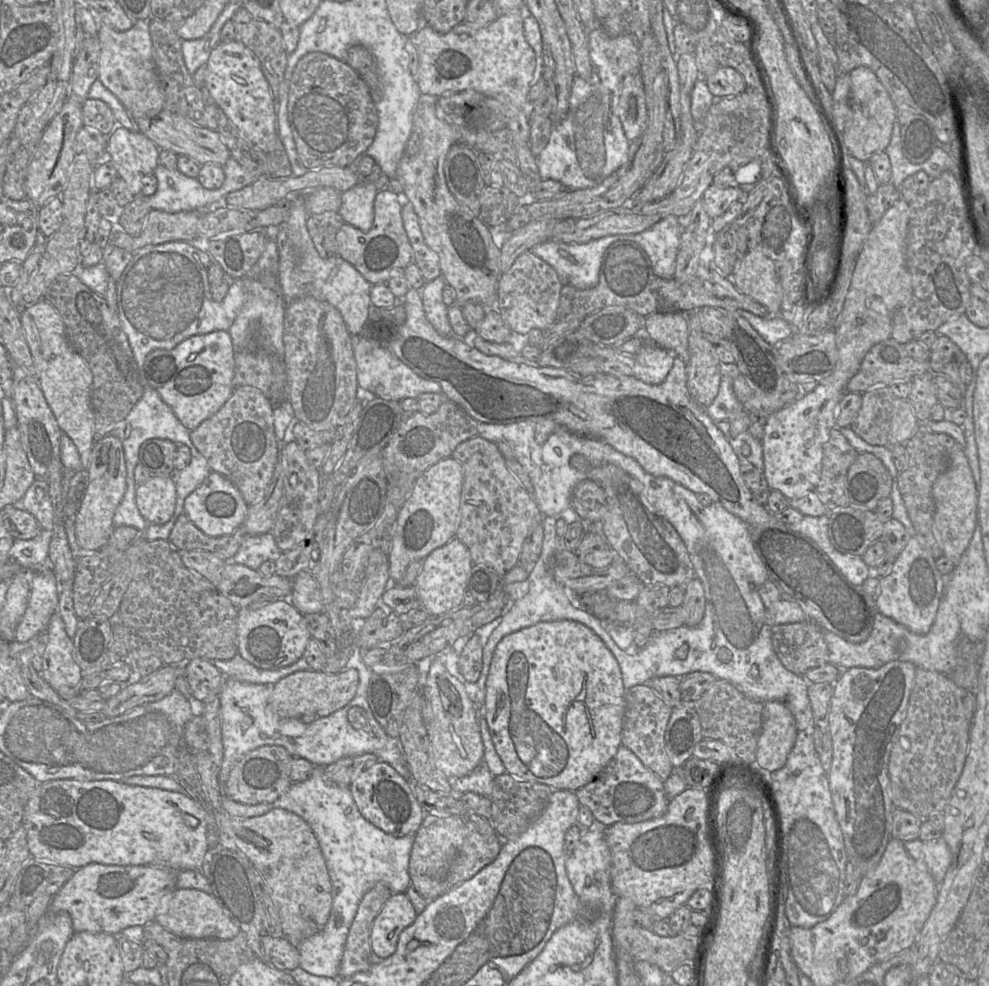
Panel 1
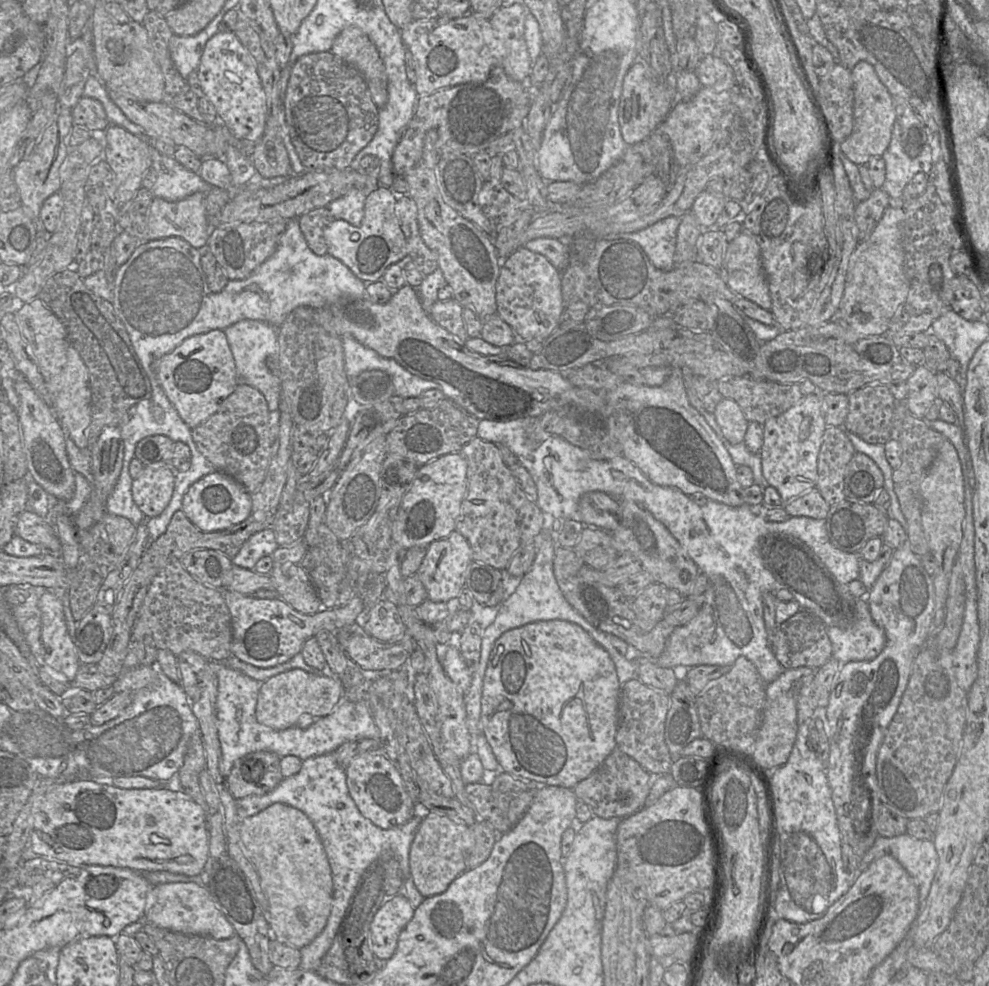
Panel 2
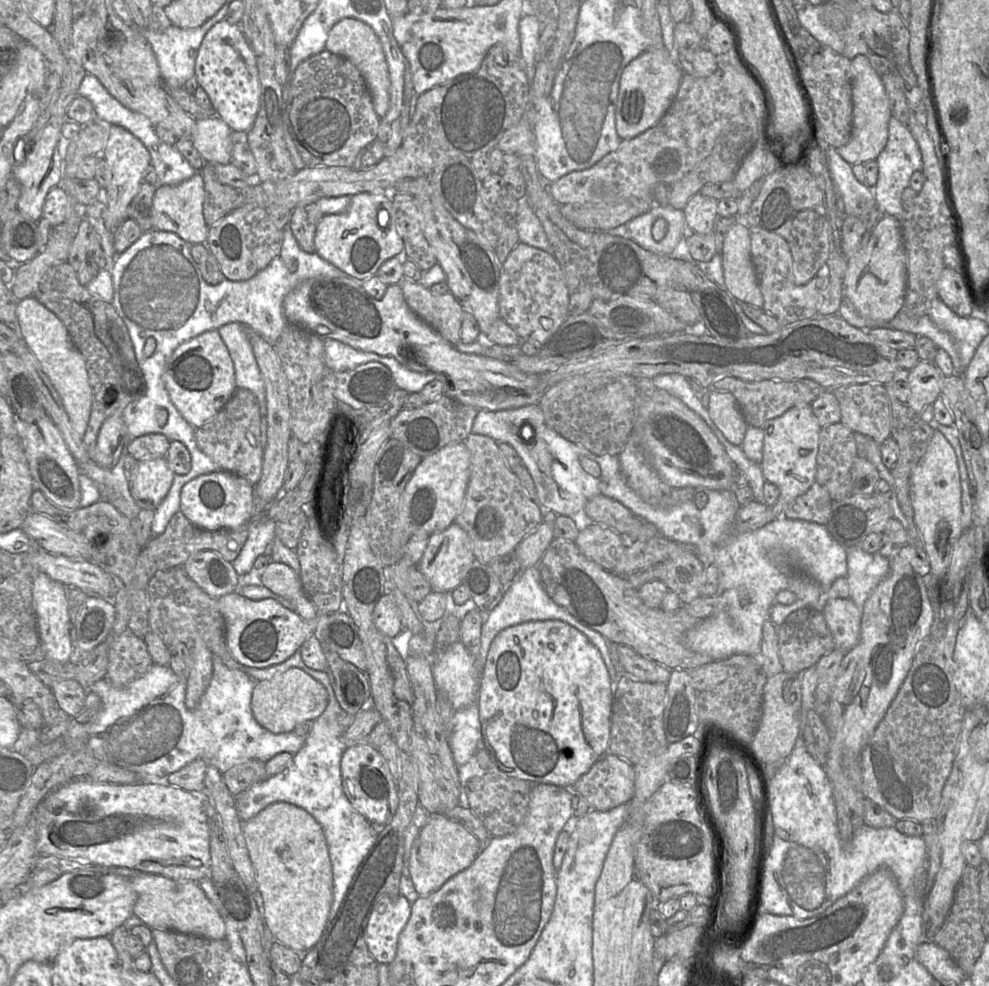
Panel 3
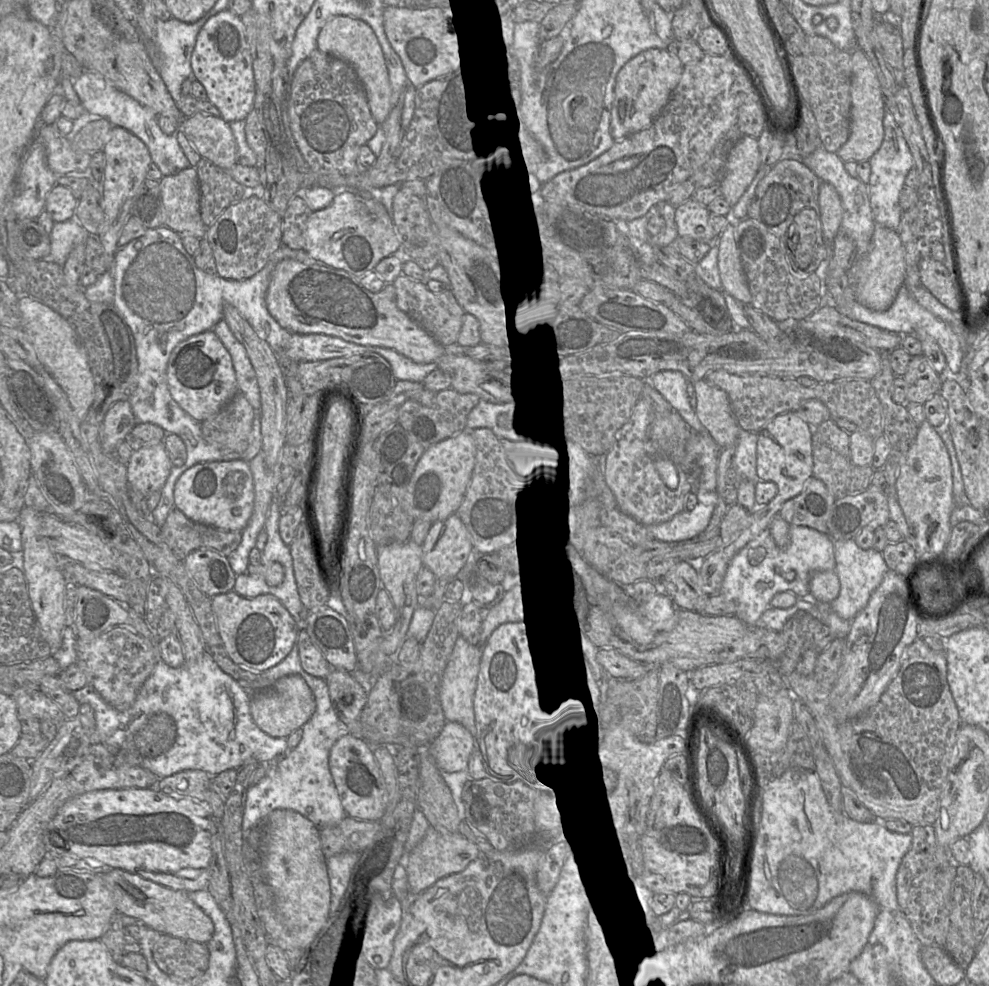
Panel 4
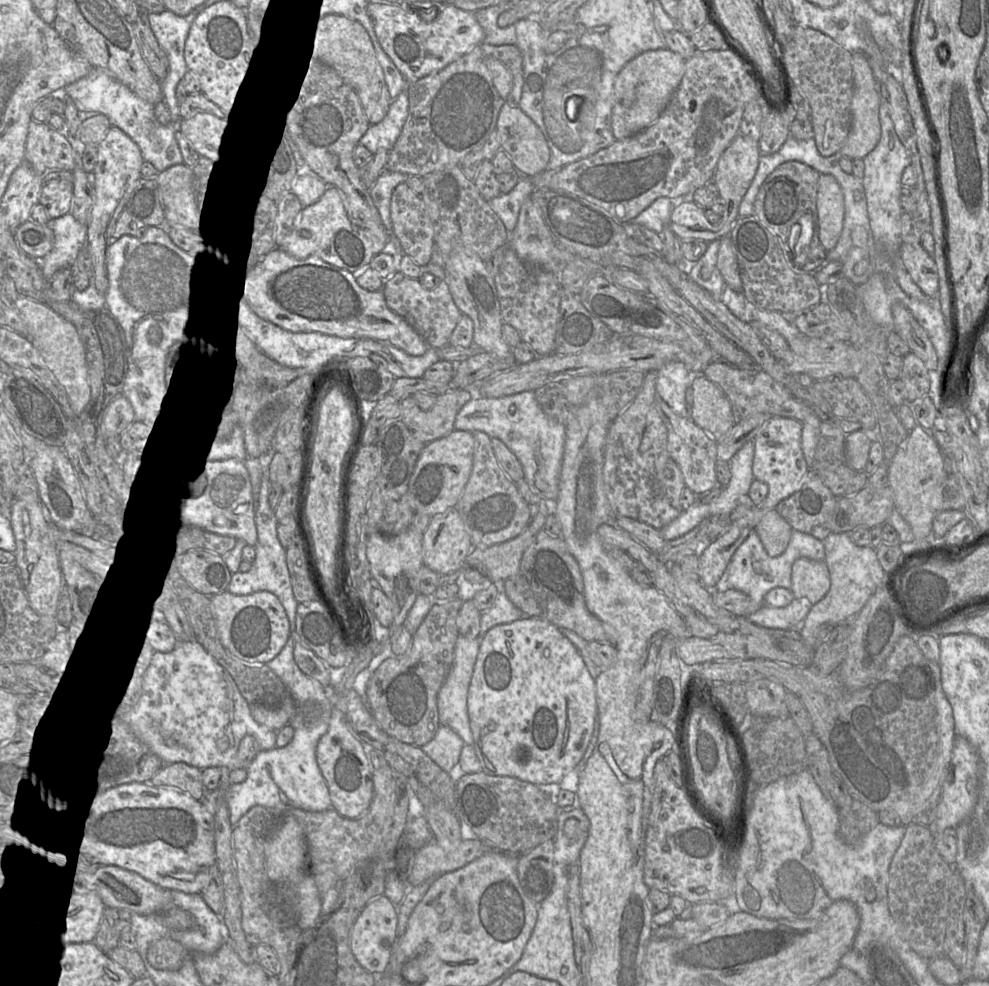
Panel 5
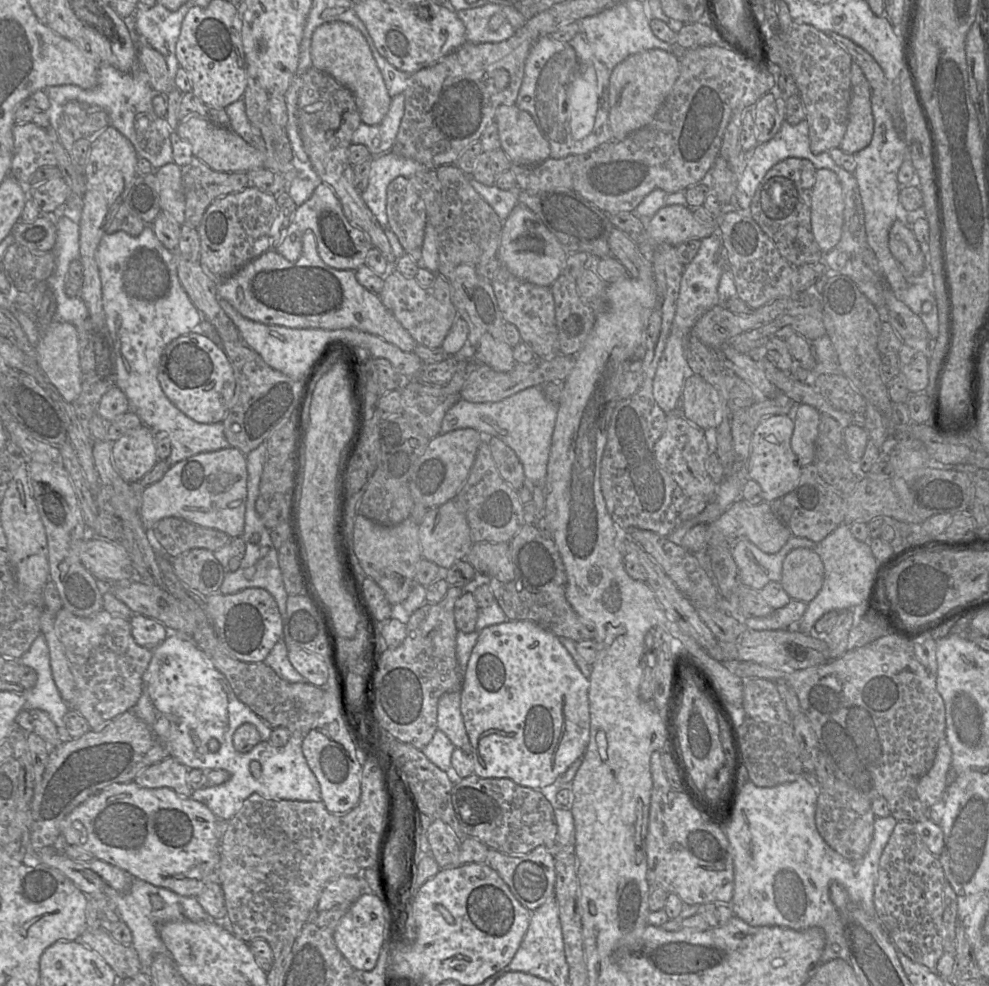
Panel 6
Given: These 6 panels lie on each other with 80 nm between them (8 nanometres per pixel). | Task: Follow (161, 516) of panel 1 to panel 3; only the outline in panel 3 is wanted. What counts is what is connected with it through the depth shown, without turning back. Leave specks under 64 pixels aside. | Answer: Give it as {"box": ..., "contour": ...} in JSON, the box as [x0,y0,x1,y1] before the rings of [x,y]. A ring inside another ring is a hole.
{"box":[128,458,174,511],"contour":[[[166,458],[139,461],[128,474],[129,489],[139,508],[155,511],[167,496],[174,475]]]}

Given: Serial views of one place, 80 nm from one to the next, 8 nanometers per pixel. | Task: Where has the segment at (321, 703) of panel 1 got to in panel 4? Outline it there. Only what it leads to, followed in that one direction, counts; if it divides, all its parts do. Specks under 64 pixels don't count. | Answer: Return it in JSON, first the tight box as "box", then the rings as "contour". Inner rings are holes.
{"box":[250,674,316,738],"contour":[[[298,674],[276,680],[265,690],[251,694],[250,712],[255,724],[271,737],[287,738],[294,730],[310,720],[316,709],[314,695],[306,681]]]}

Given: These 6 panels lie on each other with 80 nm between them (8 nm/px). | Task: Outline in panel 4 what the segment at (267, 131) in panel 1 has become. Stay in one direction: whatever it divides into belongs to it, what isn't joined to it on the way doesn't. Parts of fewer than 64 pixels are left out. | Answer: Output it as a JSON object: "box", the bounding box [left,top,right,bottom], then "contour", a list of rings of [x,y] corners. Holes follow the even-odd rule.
{"box":[191,9,256,123],"contour":[[[229,9],[220,11],[210,17],[197,35],[196,44],[191,56],[191,67],[193,77],[204,86],[208,100],[220,111],[221,118],[228,123],[246,120],[254,105],[256,84],[252,56],[241,17]]]}

